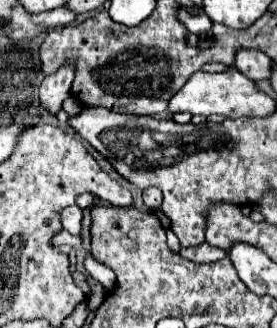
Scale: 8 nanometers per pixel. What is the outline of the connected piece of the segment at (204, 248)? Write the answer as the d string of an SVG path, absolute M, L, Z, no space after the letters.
M203 242L199 246L193 246L193 248L181 248L179 254L185 256L187 260L193 260L193 262L217 262L225 256L225 252L221 248L215 248L207 242Z

